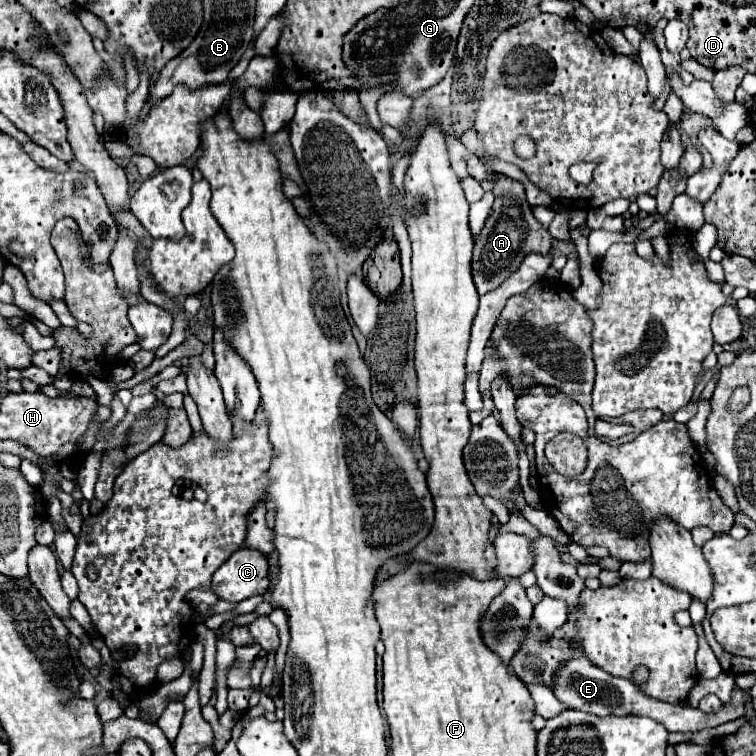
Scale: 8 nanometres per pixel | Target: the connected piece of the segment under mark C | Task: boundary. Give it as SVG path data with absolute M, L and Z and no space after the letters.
M238 549L230 559L212 575L210 589L218 599L244 601L254 595L262 595L268 589L268 561L260 551Z

